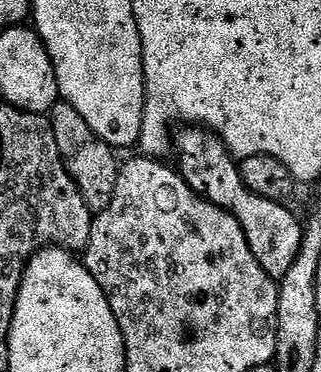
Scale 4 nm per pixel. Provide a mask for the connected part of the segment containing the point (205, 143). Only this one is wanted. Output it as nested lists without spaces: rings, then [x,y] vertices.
[[[185,124],[181,130],[172,135],[171,150],[177,153],[176,169],[181,179],[189,185],[201,198],[209,198],[219,208],[223,208],[241,225],[243,236],[255,256],[259,260],[259,268],[269,278],[280,280],[287,276],[288,269],[299,254],[303,222],[296,218],[288,209],[288,205],[263,200],[263,196],[255,196],[243,184],[241,167],[235,161],[229,149],[223,145],[220,138],[211,130],[206,130],[196,124]]]

